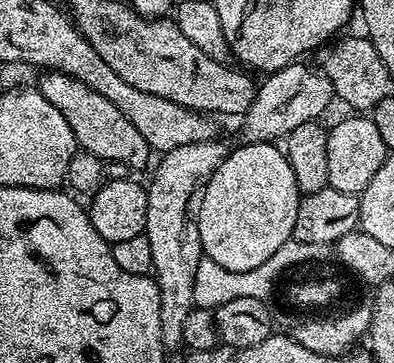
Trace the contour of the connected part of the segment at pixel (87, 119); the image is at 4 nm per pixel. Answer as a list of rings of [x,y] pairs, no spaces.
[[[48,71],[43,76],[45,77],[38,82],[40,94],[50,103],[54,103],[58,111],[62,111],[62,119],[70,123],[70,131],[74,131],[76,144],[83,152],[94,155],[105,163],[113,161],[116,165],[125,165],[128,169],[149,168],[154,157],[153,147],[134,127],[134,123],[114,105],[112,98],[100,95],[70,74]]]

